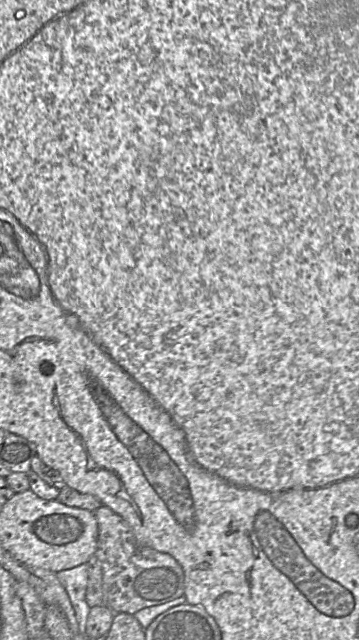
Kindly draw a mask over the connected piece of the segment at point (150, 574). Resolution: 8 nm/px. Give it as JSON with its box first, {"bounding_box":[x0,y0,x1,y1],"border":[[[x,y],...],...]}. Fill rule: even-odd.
{"bounding_box":[93,506,184,615],"border":[[[106,506],[93,512],[98,525],[94,557],[102,570],[102,589],[114,613],[134,615],[143,608],[161,605],[184,595],[184,573],[170,555],[138,544],[127,523]]]}

